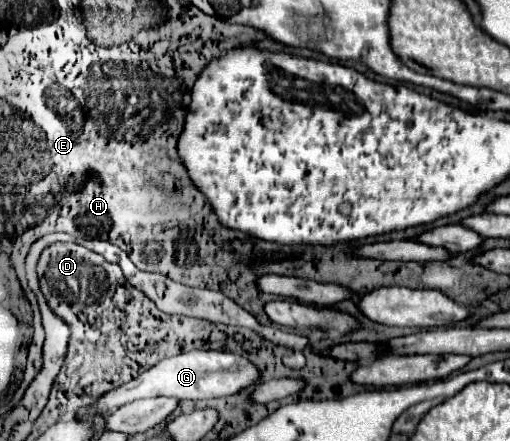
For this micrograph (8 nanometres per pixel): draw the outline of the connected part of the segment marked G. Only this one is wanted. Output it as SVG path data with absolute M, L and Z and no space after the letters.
M189 350L177 356L171 356L167 360L157 362L153 368L137 376L125 386L119 386L111 392L107 392L97 404L89 406L87 410L79 410L85 418L95 416L97 412L113 412L115 408L129 404L139 398L153 398L153 396L173 396L173 398L187 398L187 400L211 400L211 398L223 398L233 396L261 380L259 368L249 362L245 356L223 352L223 350Z

